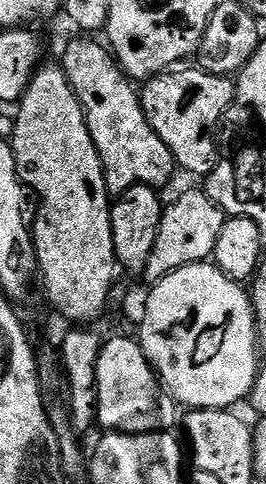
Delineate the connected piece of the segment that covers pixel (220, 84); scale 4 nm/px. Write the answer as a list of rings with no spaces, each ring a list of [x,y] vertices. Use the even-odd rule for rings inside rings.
[[[168,69],[142,84],[139,91],[141,109],[149,112],[153,133],[165,141],[176,164],[191,175],[206,177],[219,159],[217,132],[223,122],[223,114],[235,100],[236,80],[202,69],[179,70],[183,69]]]

